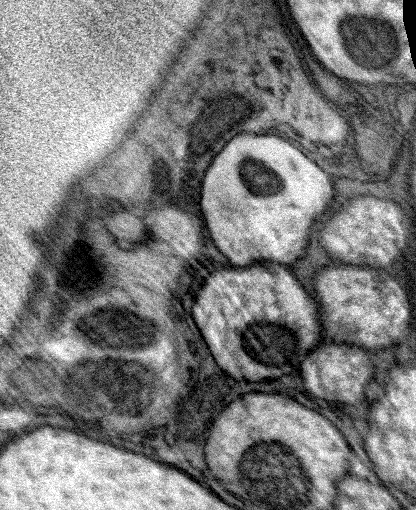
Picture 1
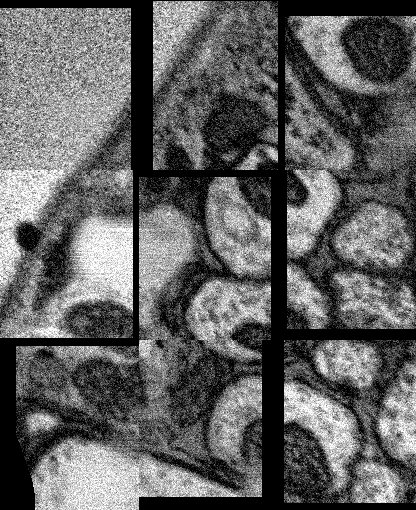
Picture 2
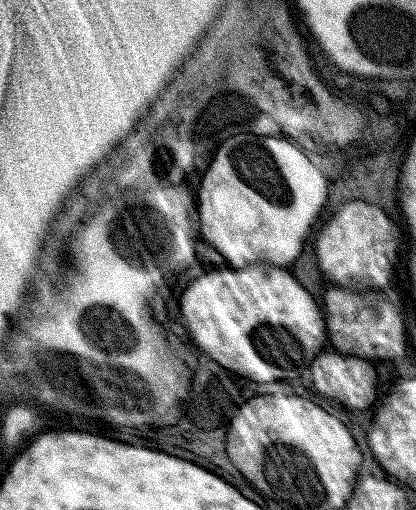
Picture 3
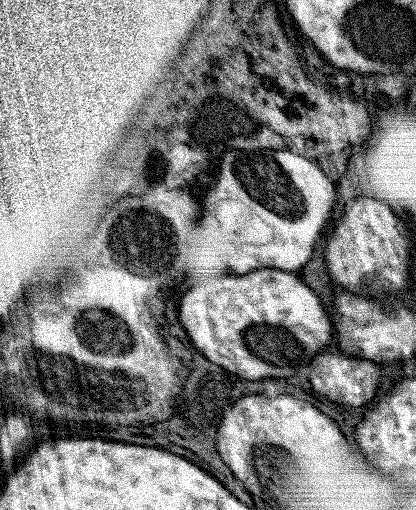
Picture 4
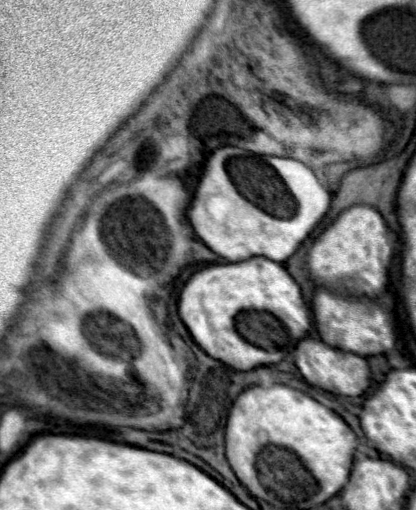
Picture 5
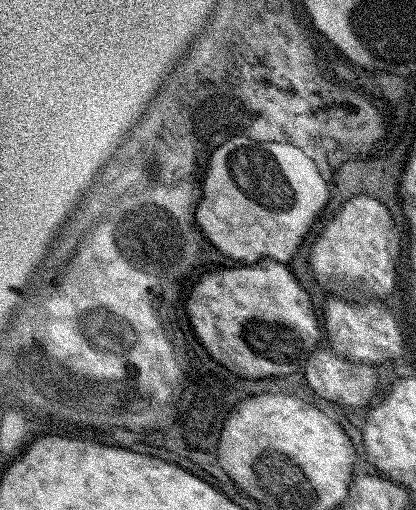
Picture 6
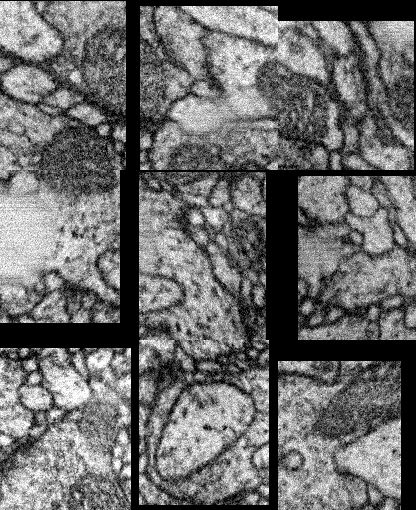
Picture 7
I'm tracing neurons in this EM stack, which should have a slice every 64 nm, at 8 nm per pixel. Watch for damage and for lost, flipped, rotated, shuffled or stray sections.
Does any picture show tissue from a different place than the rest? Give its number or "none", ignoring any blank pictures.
7

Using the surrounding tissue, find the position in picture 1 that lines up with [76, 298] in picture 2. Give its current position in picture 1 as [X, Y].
[92, 306]

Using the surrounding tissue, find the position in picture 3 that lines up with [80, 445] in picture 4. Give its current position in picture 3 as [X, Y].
[82, 441]

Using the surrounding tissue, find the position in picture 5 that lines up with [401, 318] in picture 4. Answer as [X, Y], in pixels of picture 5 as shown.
[378, 314]

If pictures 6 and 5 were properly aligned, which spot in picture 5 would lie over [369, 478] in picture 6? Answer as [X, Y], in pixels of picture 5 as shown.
[369, 461]

